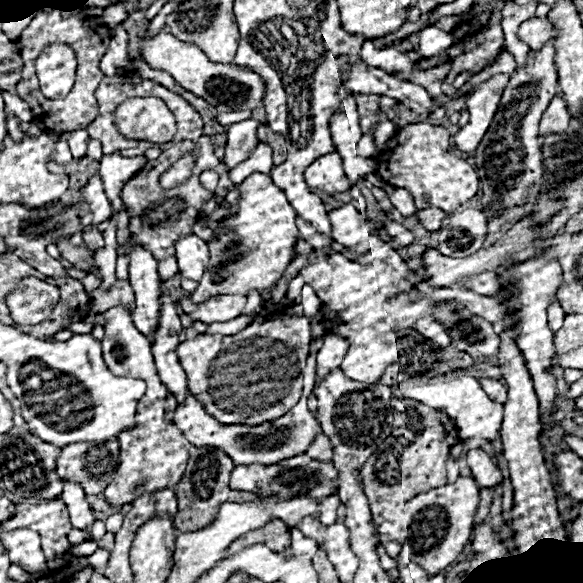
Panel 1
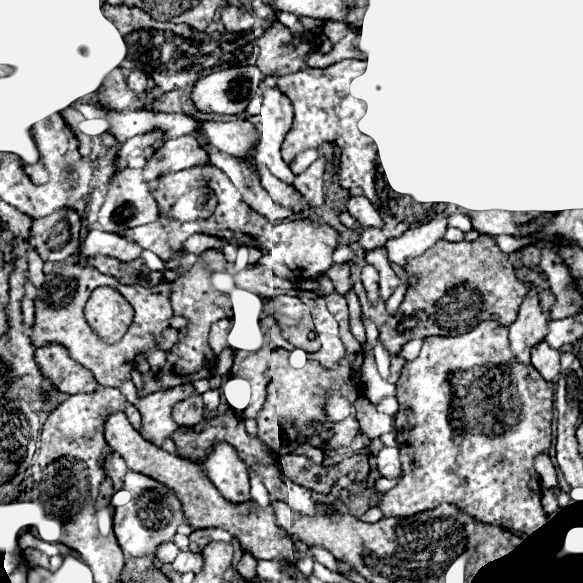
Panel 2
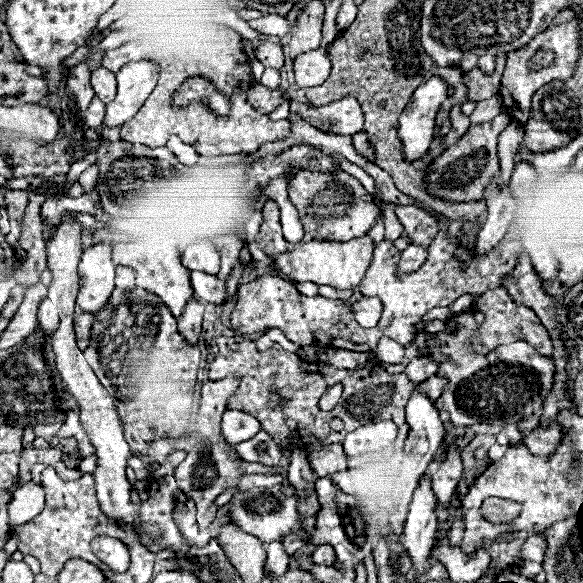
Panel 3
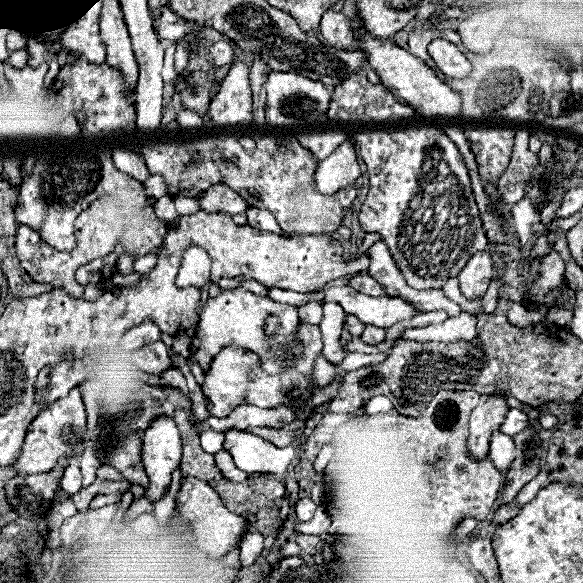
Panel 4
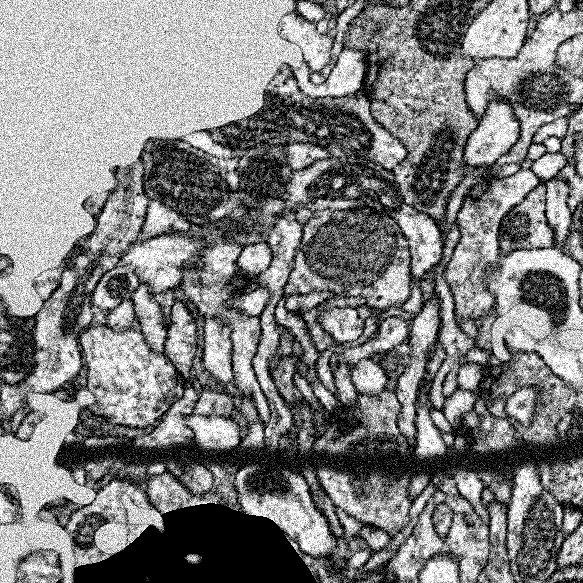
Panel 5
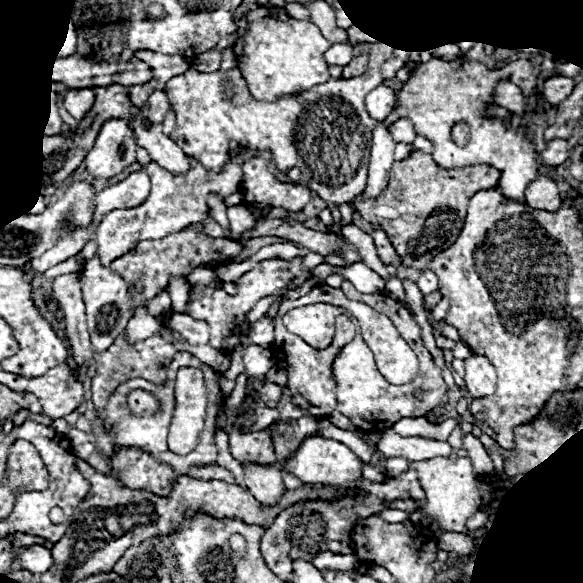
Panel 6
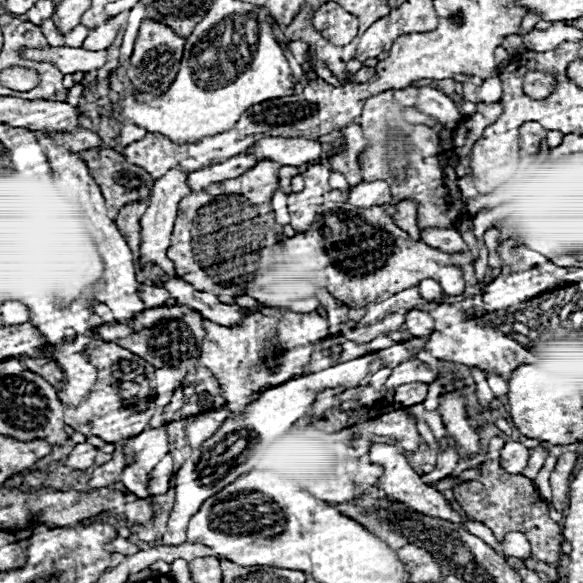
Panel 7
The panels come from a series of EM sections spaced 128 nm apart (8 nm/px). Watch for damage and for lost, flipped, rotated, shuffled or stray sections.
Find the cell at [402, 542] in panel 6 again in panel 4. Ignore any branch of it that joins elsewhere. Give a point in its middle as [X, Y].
[89, 524]

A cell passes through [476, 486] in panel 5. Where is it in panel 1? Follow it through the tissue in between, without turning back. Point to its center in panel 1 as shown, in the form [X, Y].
[60, 152]

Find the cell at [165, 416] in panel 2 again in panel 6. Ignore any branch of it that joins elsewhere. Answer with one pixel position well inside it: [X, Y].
[264, 481]

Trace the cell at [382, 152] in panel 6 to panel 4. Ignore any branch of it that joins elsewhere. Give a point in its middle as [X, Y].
[383, 311]

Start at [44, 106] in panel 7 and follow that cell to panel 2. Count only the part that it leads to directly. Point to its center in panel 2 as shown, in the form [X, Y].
[224, 469]

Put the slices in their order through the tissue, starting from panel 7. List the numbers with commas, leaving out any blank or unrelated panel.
7, 1, 5, 3, 4, 2, 6

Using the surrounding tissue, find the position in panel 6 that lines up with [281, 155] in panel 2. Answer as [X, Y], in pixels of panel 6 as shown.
[209, 200]

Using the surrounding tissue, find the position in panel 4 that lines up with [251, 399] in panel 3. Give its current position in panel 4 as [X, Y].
[304, 164]

